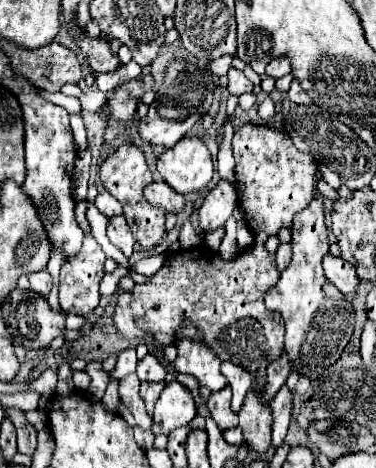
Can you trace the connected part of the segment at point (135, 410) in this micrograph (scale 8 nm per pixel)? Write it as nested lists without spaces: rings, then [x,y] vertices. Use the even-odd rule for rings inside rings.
[[[129,374],[127,378],[121,380],[119,398],[121,398],[121,402],[131,410],[131,414],[135,416],[137,426],[143,428],[143,430],[151,430],[153,420],[151,420],[151,416],[147,414],[145,402],[143,402],[143,398],[141,398],[141,394],[139,394],[139,378],[137,378],[137,374]]]

